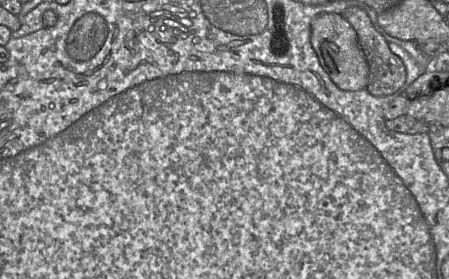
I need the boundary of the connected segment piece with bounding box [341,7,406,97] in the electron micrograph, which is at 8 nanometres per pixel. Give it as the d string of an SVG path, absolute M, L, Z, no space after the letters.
M350 7L341 14L354 28L369 67L366 90L373 96L394 95L406 80L401 59L390 49L386 39L374 28L368 14Z

